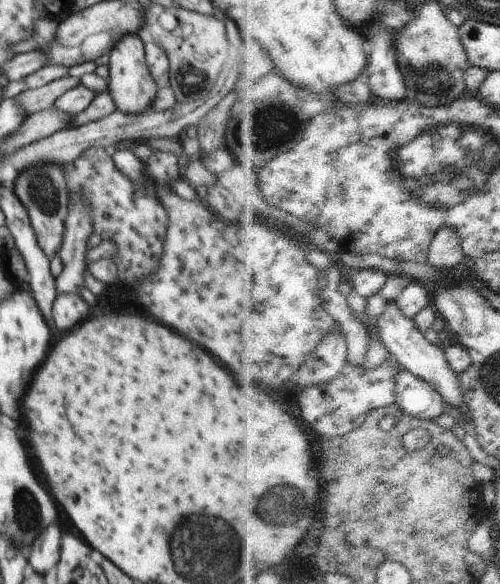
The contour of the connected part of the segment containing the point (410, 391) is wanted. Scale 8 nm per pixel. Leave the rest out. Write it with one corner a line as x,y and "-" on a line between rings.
406,369
399,374
397,403
409,415
433,421
444,416
448,405
433,384

